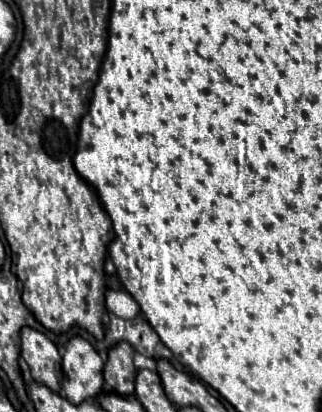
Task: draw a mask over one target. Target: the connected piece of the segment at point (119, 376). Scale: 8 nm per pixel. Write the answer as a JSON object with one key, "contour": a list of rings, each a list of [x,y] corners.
{"contour":[[[119,341],[109,349],[109,357],[103,367],[105,391],[119,395],[135,393],[135,371],[133,347],[127,341]]]}

